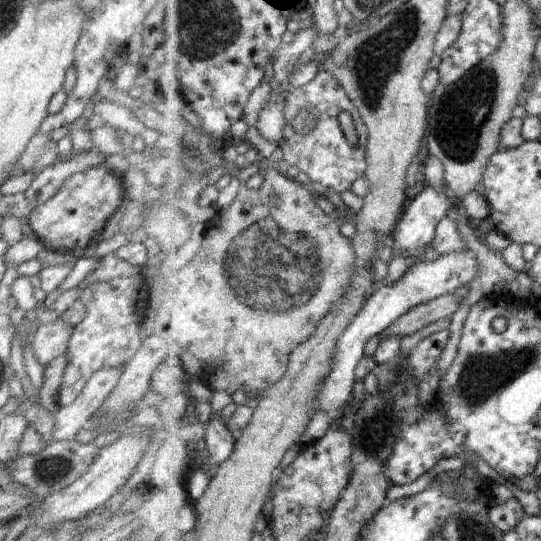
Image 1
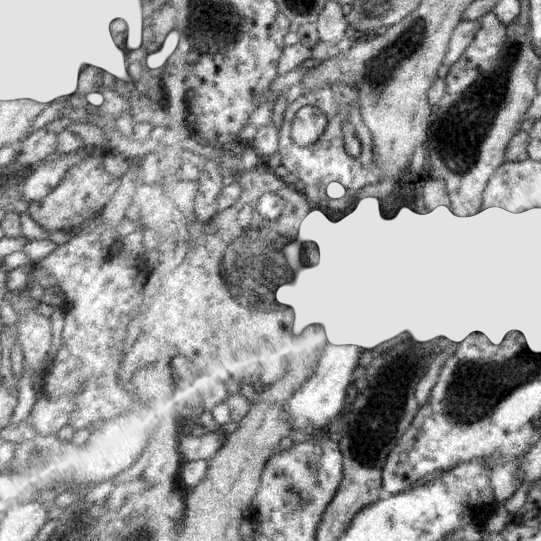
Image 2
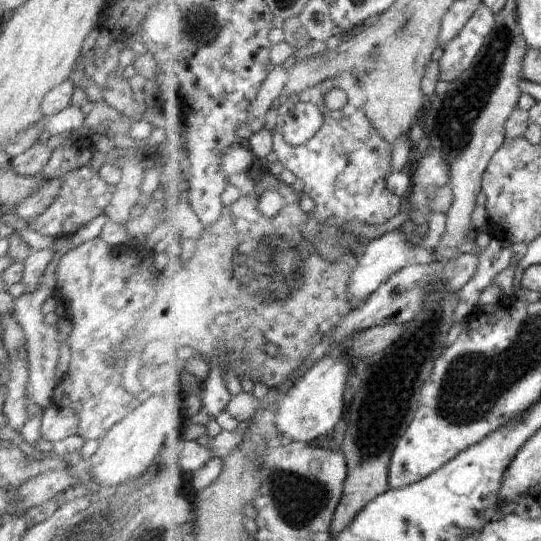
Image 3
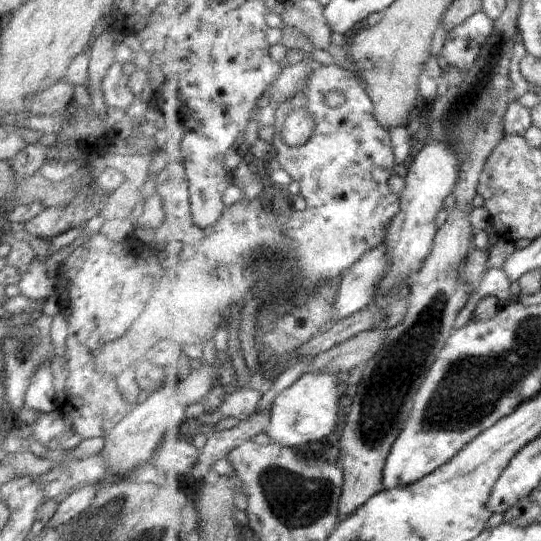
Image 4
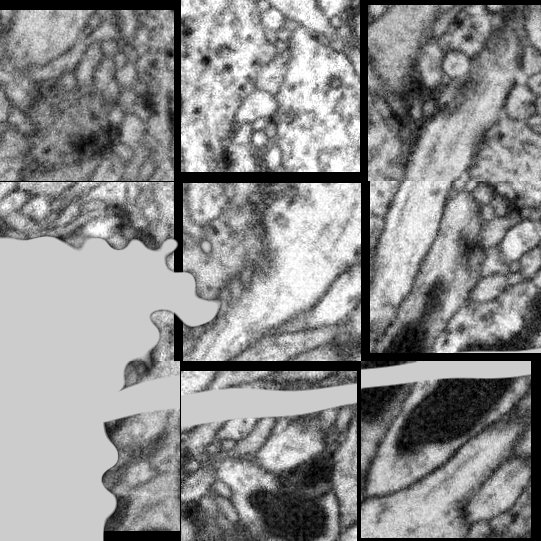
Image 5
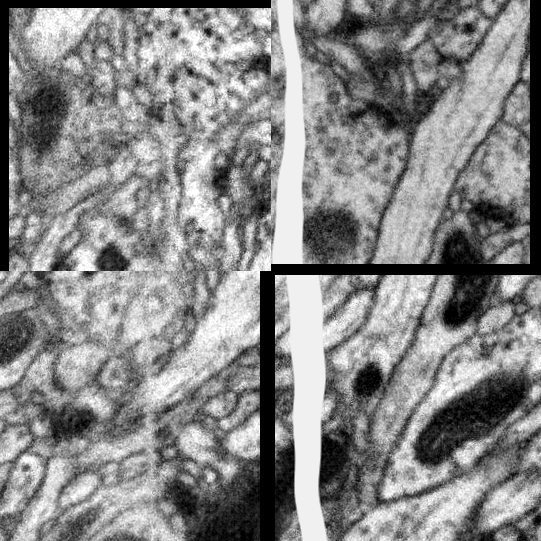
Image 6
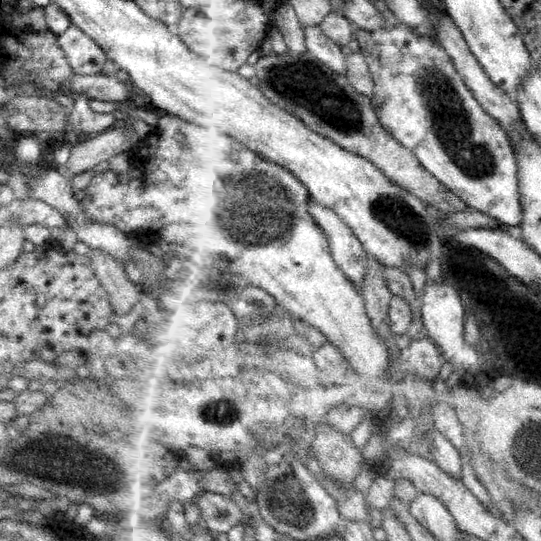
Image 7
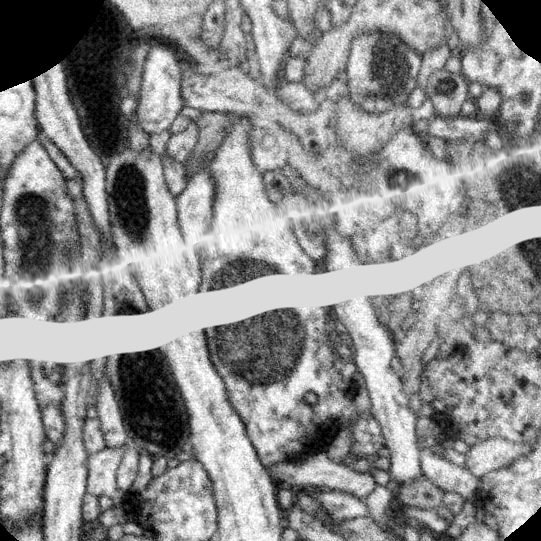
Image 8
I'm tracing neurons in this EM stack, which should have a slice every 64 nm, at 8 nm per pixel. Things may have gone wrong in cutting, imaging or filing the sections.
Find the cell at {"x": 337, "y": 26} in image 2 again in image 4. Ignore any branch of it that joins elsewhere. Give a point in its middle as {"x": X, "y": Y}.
{"x": 310, "y": 17}

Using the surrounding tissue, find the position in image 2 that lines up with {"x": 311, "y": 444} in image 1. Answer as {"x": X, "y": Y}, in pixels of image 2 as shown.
{"x": 306, "y": 443}

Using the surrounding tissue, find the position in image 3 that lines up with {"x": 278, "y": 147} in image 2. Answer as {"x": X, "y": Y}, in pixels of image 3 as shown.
{"x": 276, "y": 143}

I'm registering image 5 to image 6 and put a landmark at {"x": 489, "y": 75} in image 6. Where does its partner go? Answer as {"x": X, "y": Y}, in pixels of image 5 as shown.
{"x": 491, "y": 72}

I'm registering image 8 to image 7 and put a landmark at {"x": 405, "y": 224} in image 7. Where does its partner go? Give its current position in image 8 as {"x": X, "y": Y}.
{"x": 130, "y": 206}

